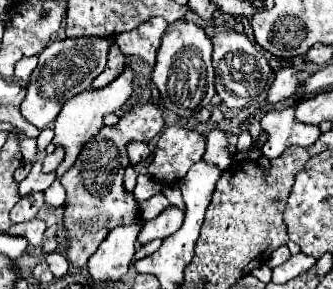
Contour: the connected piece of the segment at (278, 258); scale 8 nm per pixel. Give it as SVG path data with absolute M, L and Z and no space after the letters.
M281 246L281 248L277 248L277 250L271 254L271 258L267 260L267 266L269 266L269 268L273 268L273 266L277 266L277 264L285 262L289 256L291 256L289 248L287 248L287 246Z

